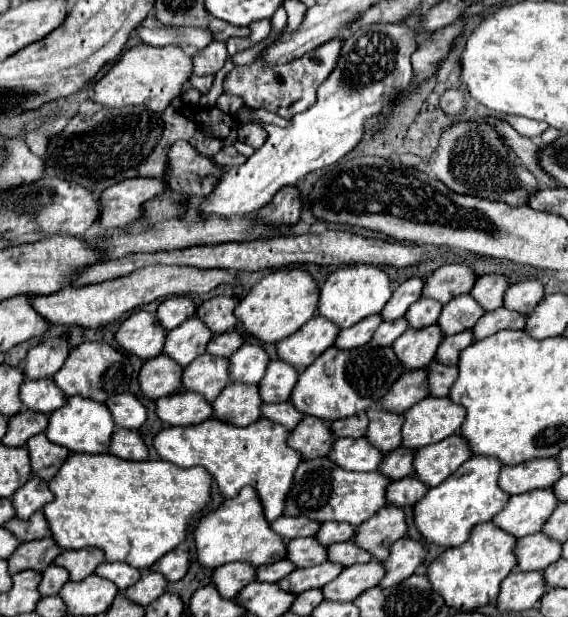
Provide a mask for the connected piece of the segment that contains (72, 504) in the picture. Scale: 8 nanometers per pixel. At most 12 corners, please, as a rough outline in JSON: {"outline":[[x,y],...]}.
{"outline":[[69,454],[61,550],[149,570],[211,500],[205,468]]}

